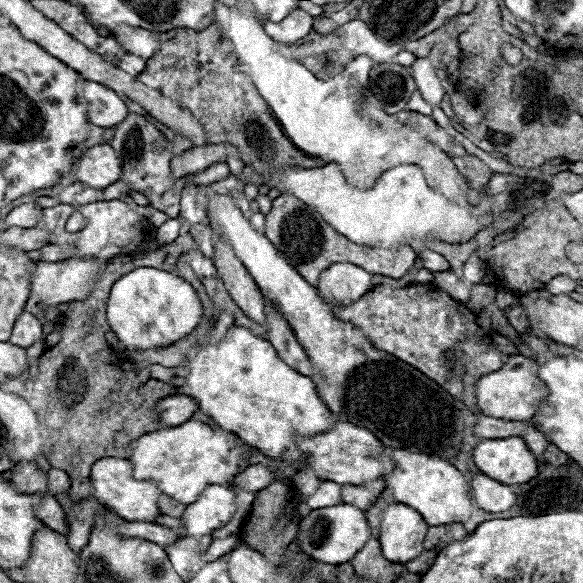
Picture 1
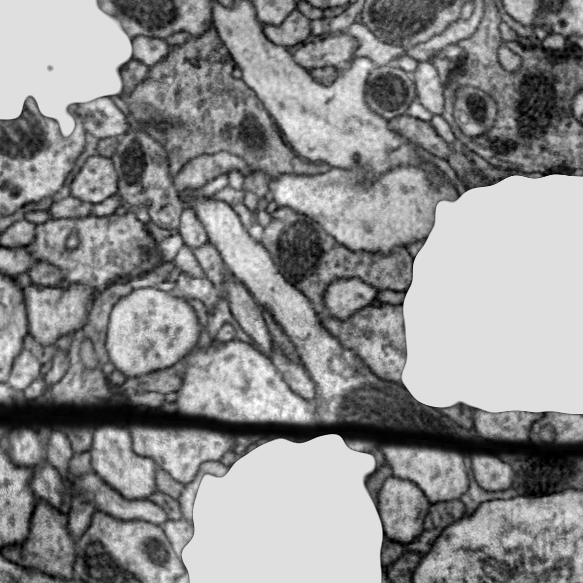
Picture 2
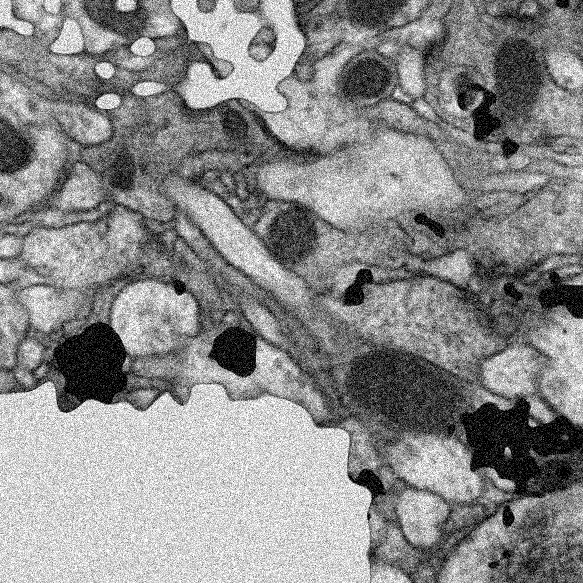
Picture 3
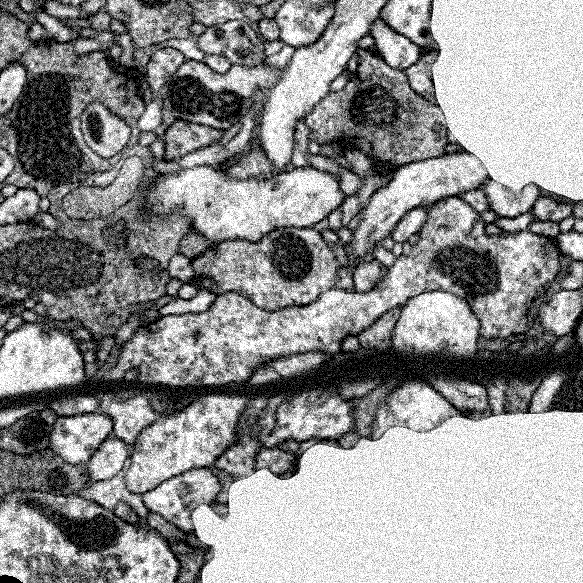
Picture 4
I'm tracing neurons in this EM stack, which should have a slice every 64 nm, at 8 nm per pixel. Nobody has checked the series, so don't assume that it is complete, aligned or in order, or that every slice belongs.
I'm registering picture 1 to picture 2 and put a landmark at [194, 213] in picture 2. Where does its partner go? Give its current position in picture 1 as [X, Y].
[195, 198]

